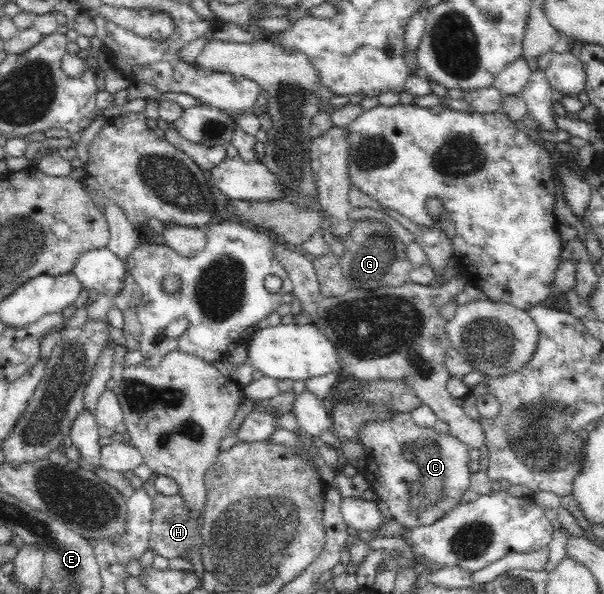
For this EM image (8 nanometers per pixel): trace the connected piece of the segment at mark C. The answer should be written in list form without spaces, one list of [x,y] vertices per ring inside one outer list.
[[[396,413],[388,420],[372,420],[362,424],[358,438],[370,450],[362,469],[365,485],[375,492],[377,501],[383,501],[388,506],[393,520],[404,527],[412,529],[434,525],[457,504],[465,502],[462,496],[469,489],[472,474],[468,469],[470,448],[449,432],[442,434],[433,428],[422,428],[415,423],[411,413]]]

